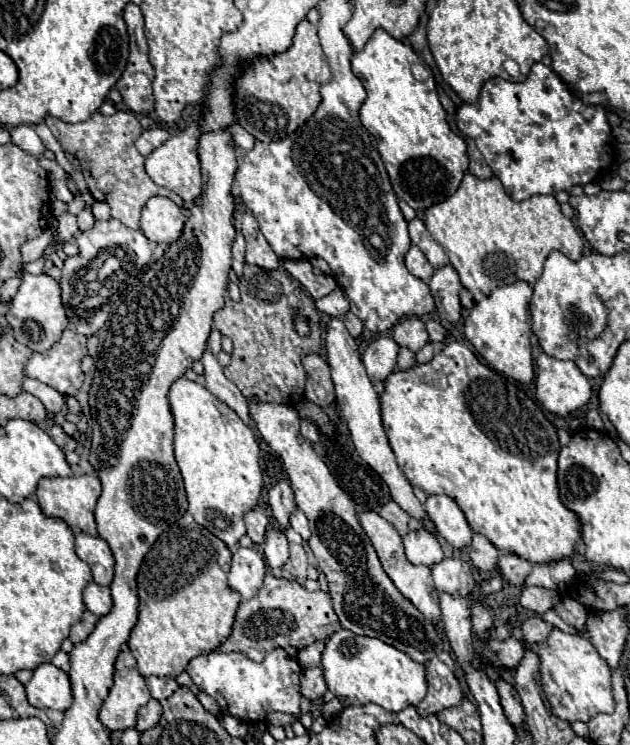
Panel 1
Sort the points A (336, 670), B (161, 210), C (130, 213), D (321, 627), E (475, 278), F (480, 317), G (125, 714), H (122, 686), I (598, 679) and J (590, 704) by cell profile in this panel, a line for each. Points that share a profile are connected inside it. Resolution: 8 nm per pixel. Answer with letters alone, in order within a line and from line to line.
A
B
C
D
E
F
G H
I J

